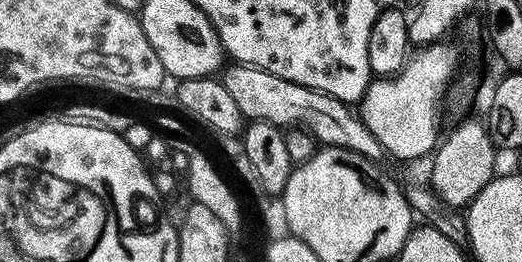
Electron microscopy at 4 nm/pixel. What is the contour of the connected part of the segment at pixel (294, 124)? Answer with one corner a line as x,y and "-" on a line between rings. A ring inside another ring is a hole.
232,62
224,66
221,82
225,89
229,89
237,109
241,109
244,120
260,119
269,121
280,129
302,129
310,132
324,147
344,147
372,161
384,158
383,146
379,144
377,137
373,137
373,133
369,133
358,114
348,104
342,103
329,93
314,91
312,87
297,85
293,81
285,81
285,77
277,77
248,63

